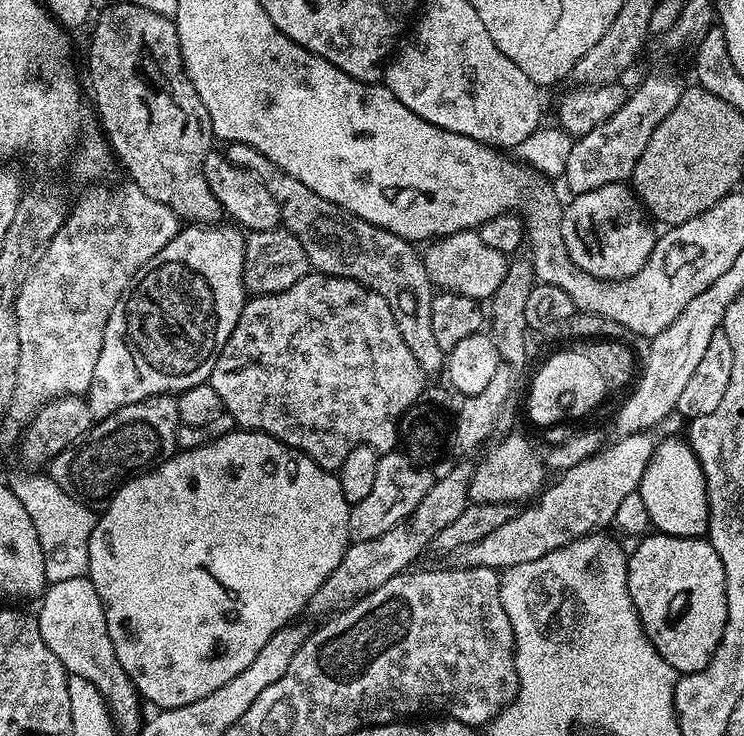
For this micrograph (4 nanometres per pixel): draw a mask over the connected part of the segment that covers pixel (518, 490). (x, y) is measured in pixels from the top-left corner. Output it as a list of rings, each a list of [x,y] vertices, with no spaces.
[[[508,436],[500,440],[480,461],[475,461],[468,499],[474,504],[511,504],[528,502],[545,487],[546,469],[543,459],[528,445],[524,436]]]

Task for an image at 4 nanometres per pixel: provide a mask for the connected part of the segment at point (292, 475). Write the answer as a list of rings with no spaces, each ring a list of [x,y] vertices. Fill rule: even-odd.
[[[233,430],[206,446],[177,451],[176,455],[169,460],[163,460],[149,472],[127,480],[121,488],[112,493],[103,508],[104,513],[99,513],[90,534],[87,577],[92,581],[94,590],[98,590],[98,598],[102,598],[106,630],[110,630],[114,654],[122,670],[126,670],[126,674],[134,682],[137,693],[147,703],[149,700],[152,704],[160,704],[156,706],[161,709],[198,702],[198,698],[214,694],[214,690],[226,686],[226,682],[230,682],[234,674],[242,674],[242,670],[246,670],[246,666],[250,666],[254,658],[258,658],[258,650],[262,650],[262,646],[270,642],[273,634],[293,623],[299,617],[296,615],[307,609],[314,590],[318,590],[318,586],[322,586],[322,582],[326,582],[326,578],[334,574],[350,543],[352,510],[346,502],[346,494],[342,494],[339,475],[326,471],[304,452],[278,442],[278,438],[267,436],[265,432]]]

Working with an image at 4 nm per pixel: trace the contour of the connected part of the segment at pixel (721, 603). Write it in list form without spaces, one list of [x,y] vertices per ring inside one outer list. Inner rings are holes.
[[[653,531],[640,542],[628,556],[628,589],[648,641],[677,674],[702,670],[710,662],[722,630],[726,630],[726,570],[722,558],[707,538],[699,536],[667,536]]]

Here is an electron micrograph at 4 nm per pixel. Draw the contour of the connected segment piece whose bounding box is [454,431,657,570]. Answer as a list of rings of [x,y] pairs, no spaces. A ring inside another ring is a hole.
[[[647,431],[620,436],[609,448],[607,445],[596,455],[578,462],[578,466],[562,473],[557,479],[560,480],[557,484],[549,483],[531,503],[521,507],[524,508],[521,512],[519,509],[506,522],[502,522],[502,526],[490,530],[490,534],[486,534],[484,538],[478,538],[478,542],[468,544],[455,553],[455,563],[465,568],[495,568],[497,570],[522,566],[526,562],[534,562],[554,550],[564,548],[578,538],[593,535],[597,530],[607,529],[604,527],[613,523],[621,501],[627,495],[634,494],[640,487],[642,474],[657,446],[657,441],[652,440],[652,435],[651,431]]]

